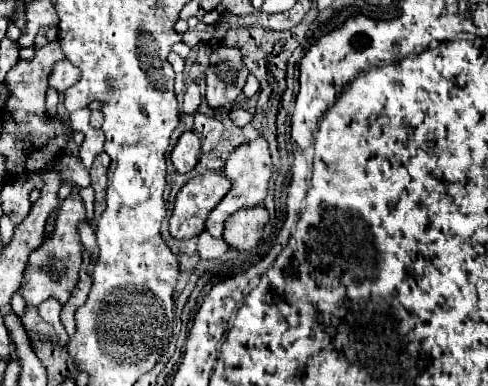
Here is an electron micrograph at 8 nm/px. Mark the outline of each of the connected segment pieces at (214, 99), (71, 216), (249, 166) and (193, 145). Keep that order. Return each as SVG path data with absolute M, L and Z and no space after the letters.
M219 44L209 56L207 70L207 102L211 108L233 104L239 98L243 84L249 76L237 46Z
M71 194L63 200L57 226L51 238L45 238L43 244L31 252L29 264L23 274L23 284L21 284L21 294L25 302L39 306L47 298L57 298L61 304L65 304L77 286L79 280L79 266L81 266L81 242L77 236L77 224L85 218L85 206L79 194Z
M263 136L247 142L247 144L241 144L239 148L235 148L227 162L225 162L225 168L223 168L223 174L229 178L229 180L235 180L231 182L231 190L227 192L227 196L217 204L217 208L209 214L207 218L207 224L205 224L205 230L213 236L213 238L221 238L223 234L223 222L237 210L241 208L251 208L254 206L262 205L263 200L267 195L267 186L269 186L269 178L271 178L271 154L269 154L269 148L267 148L267 140Z
M183 132L171 152L171 162L179 174L187 174L189 170L195 168L199 154L201 154L201 144L195 132Z

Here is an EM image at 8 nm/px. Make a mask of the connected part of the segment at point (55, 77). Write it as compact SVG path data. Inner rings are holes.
M59 60L49 76L49 86L55 90L67 90L71 84L79 80L79 68L75 68L69 60Z

